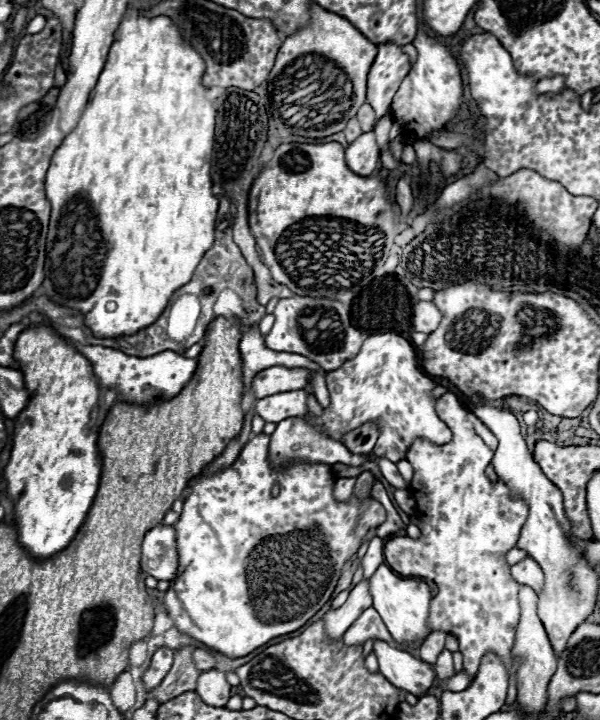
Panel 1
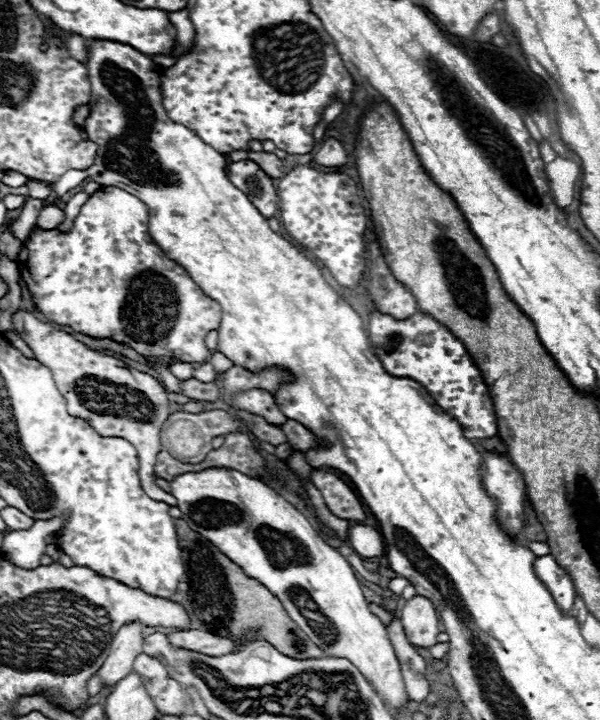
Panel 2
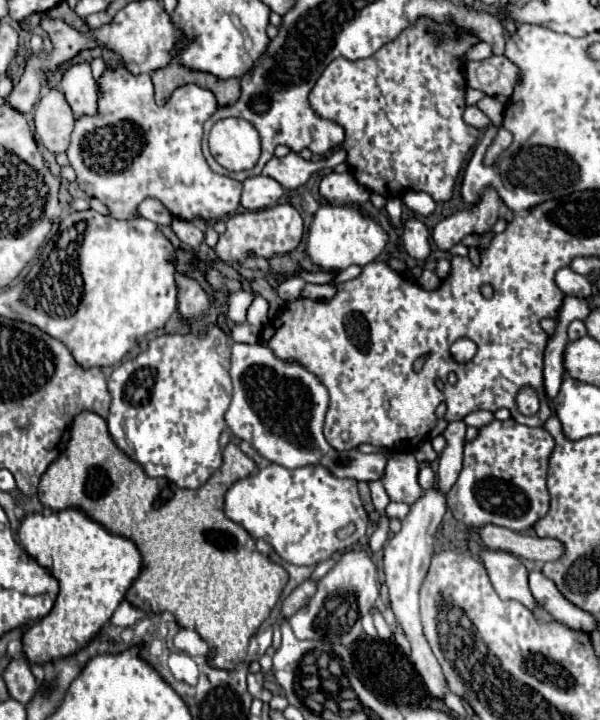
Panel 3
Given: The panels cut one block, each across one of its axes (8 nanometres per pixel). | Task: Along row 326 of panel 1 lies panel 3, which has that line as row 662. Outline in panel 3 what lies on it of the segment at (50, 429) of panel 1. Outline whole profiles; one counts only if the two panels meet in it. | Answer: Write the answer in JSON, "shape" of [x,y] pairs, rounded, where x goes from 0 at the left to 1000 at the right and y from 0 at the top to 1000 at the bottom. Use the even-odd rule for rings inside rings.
{"shape":[[[127,706],[87,711],[80,717],[43,717],[30,736],[30,753],[100,814],[83,853],[57,864],[37,883],[43,917],[73,925],[87,917],[127,908],[167,878],[233,797],[237,775],[220,750],[183,742]]]}

